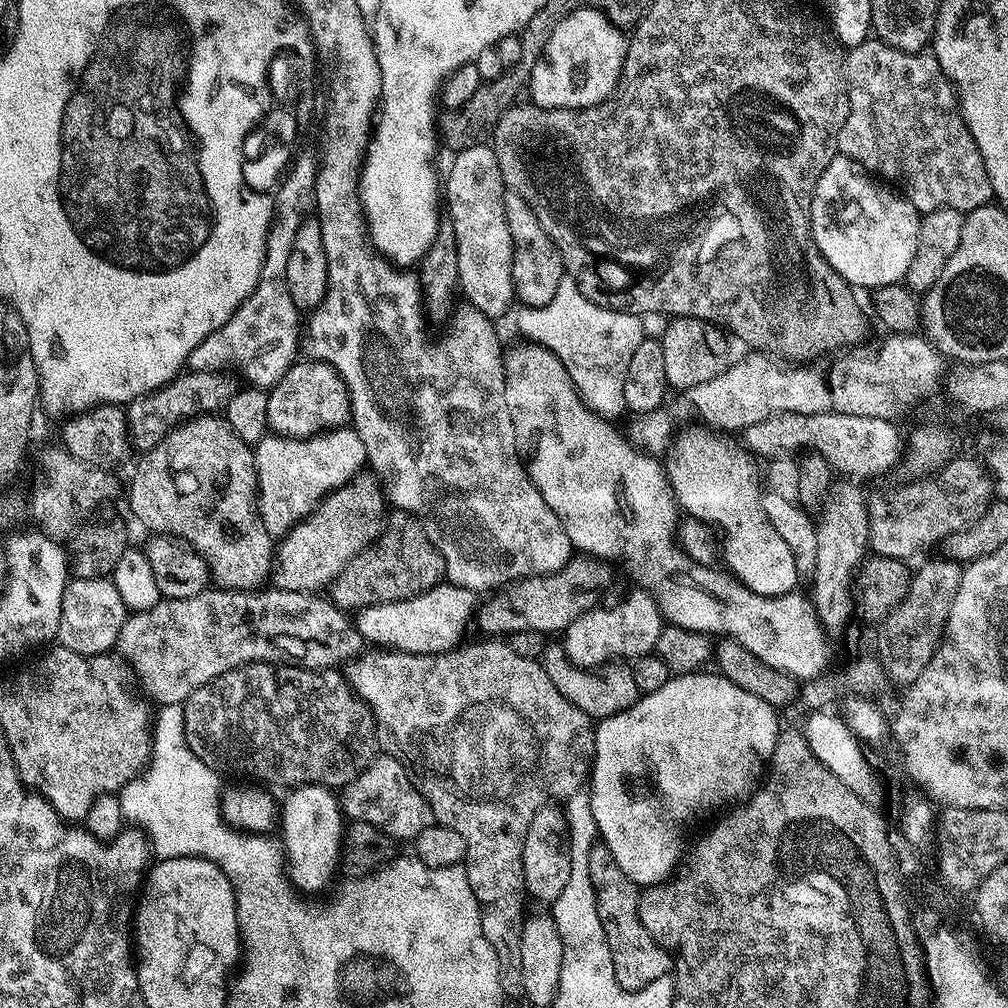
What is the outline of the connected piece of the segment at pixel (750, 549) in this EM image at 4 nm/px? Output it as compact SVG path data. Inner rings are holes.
M716 434L708 435L712 436L686 437L681 443L677 443L675 450L667 457L666 475L677 505L681 509L685 508L688 511L685 513L691 519L700 520L715 529L719 535L720 532L724 535L722 560L724 556L725 562L728 563L727 571L737 581L759 596L785 596L797 587L796 563L794 554L790 554L790 546L786 546L786 541L778 535L778 530L770 526L770 518L766 518L766 510L762 510L762 480L761 477L760 480L756 477L757 461L745 453L738 454L724 441L727 439Z

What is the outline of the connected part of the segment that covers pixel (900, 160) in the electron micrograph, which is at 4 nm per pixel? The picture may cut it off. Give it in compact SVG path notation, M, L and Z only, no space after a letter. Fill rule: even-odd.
M869 38L847 49L844 79L848 81L848 117L838 134L839 155L850 157L867 172L895 186L921 214L943 208L967 214L993 199L986 162L982 162L974 134L970 134L960 113L958 93L935 54L928 50L903 52Z

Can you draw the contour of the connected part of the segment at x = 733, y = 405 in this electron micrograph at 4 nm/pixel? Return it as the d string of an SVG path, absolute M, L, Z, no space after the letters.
M755 350L749 351L747 353L749 356L744 356L740 361L729 363L728 367L724 369L722 374L718 374L718 378L714 378L710 382L704 382L702 386L696 386L694 388L687 389L686 396L688 396L688 408L693 412L694 415L697 416L698 419L701 420L704 424L709 424L709 429L715 430L720 434L728 434L724 432L736 432L739 433L741 430L745 430L750 426L754 426L754 422L762 422L766 418L770 418L771 416L777 416L778 414L786 414L789 412L790 414L806 414L809 416L810 414L822 414L820 408L828 408L828 388L824 388L823 371L819 367L817 368L807 368L804 365L804 362L781 362L779 359L773 358L771 355L758 352Z

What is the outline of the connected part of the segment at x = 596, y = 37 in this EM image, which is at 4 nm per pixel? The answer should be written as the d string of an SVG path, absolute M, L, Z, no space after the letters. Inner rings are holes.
M579 8L554 26L544 51L534 67L528 88L532 91L532 103L540 108L589 108L609 99L616 89L624 69L626 36L601 9Z

